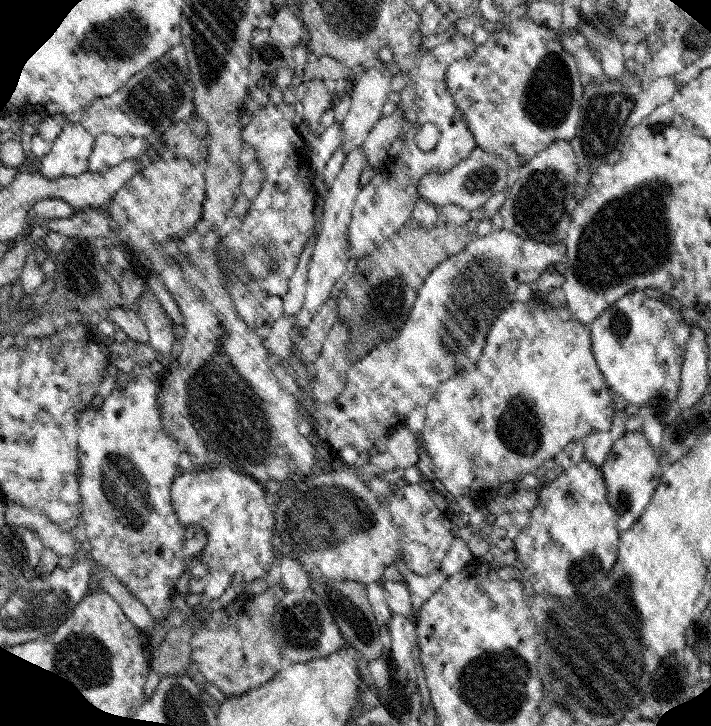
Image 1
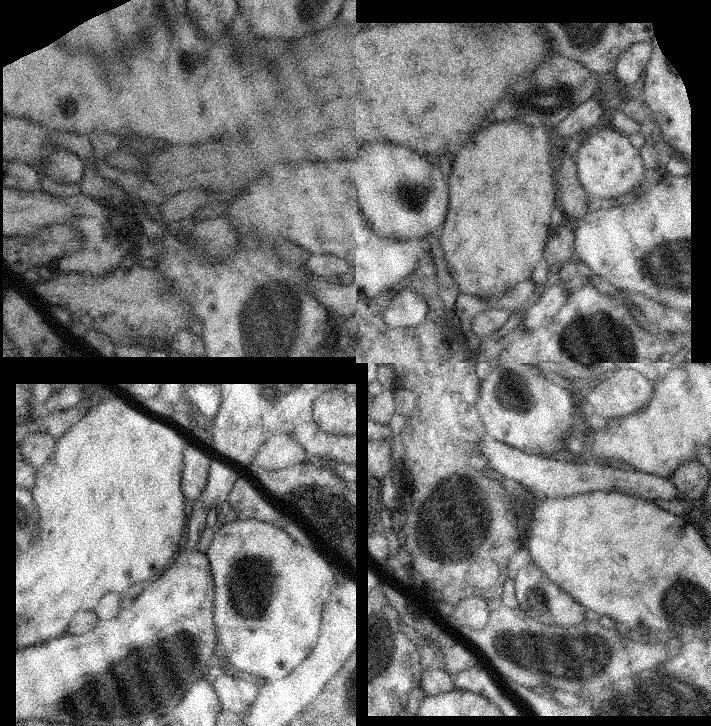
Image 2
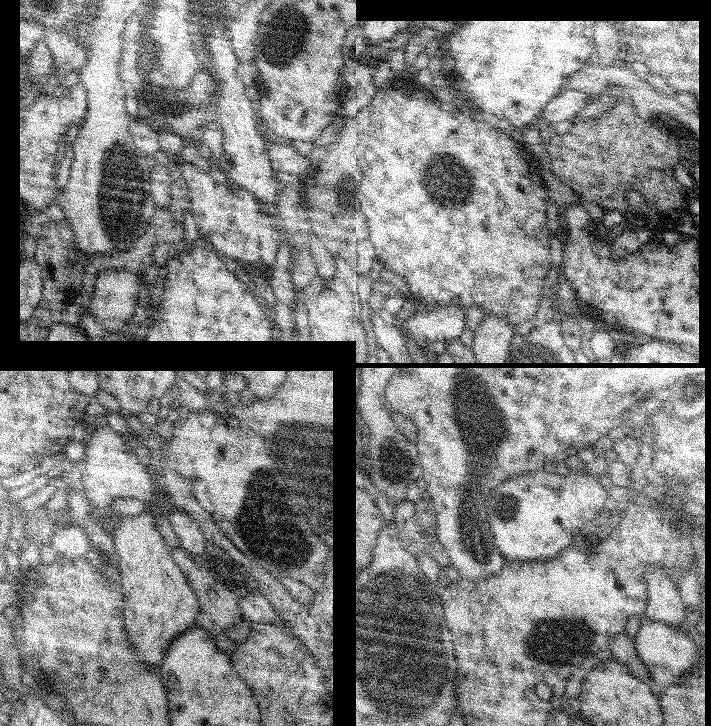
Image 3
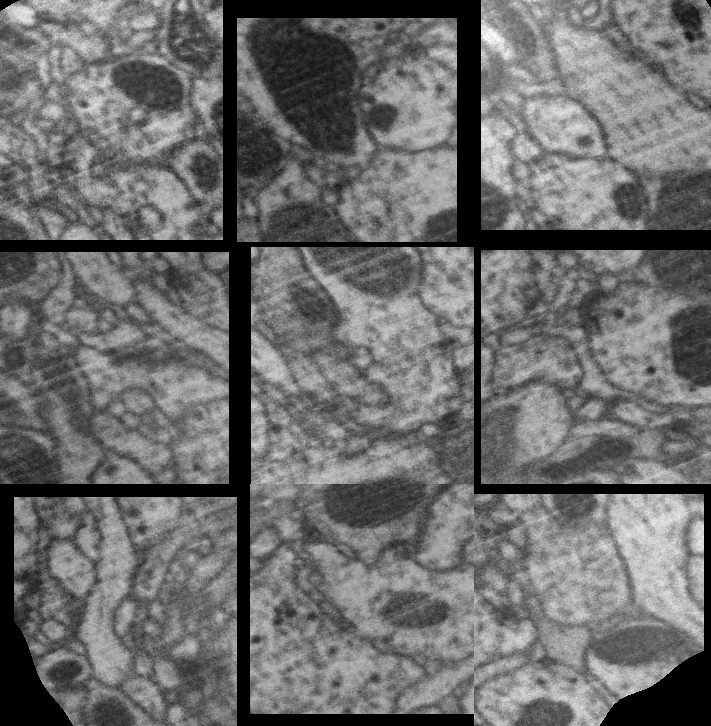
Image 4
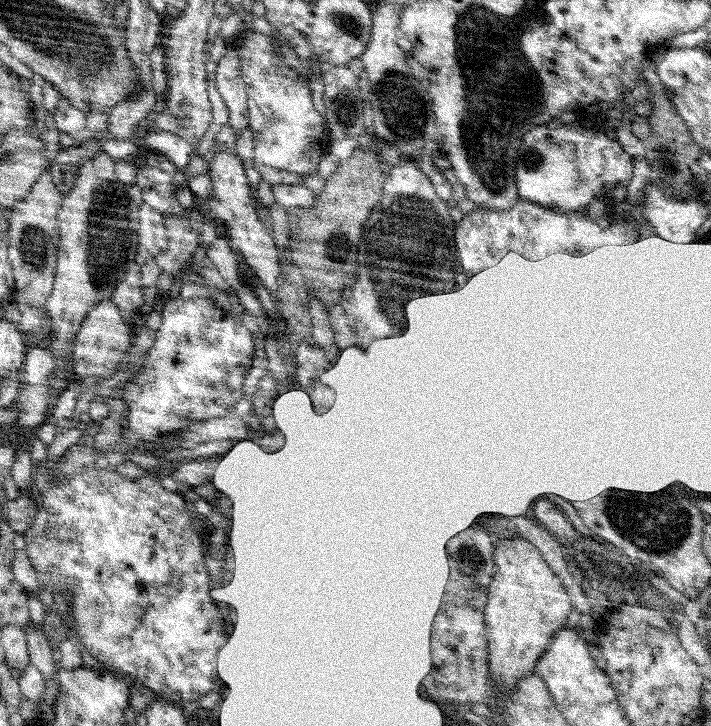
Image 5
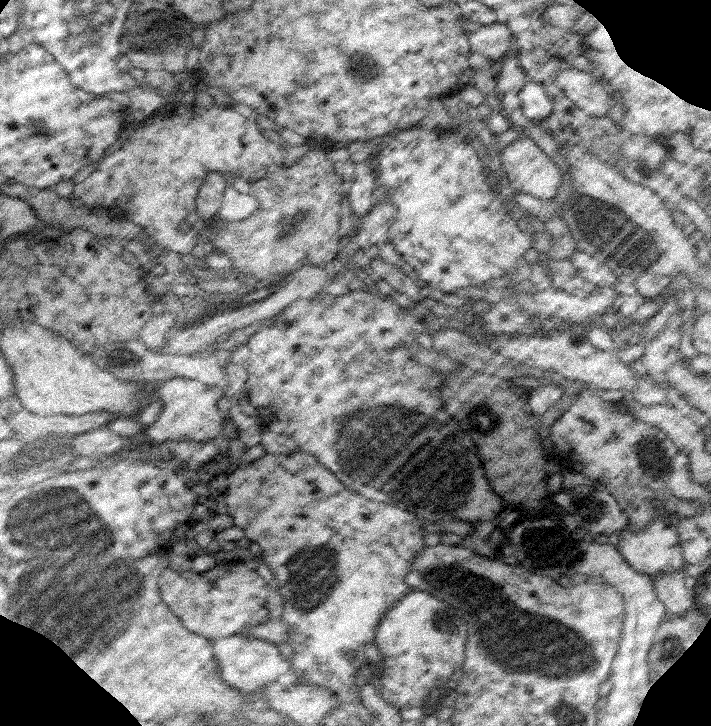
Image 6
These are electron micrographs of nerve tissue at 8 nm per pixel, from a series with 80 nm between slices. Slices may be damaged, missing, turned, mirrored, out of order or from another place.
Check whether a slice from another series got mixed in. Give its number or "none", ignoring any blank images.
2

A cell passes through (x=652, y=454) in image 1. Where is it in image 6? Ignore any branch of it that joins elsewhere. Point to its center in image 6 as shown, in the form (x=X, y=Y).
(x=247, y=665)

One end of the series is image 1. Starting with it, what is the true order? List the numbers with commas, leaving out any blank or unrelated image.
1, 4, 5, 6, 3

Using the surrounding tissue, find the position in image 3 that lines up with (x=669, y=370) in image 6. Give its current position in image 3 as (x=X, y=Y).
(x=204, y=79)

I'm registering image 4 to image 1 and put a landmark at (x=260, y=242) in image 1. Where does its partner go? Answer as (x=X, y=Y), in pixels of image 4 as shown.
(x=202, y=423)

